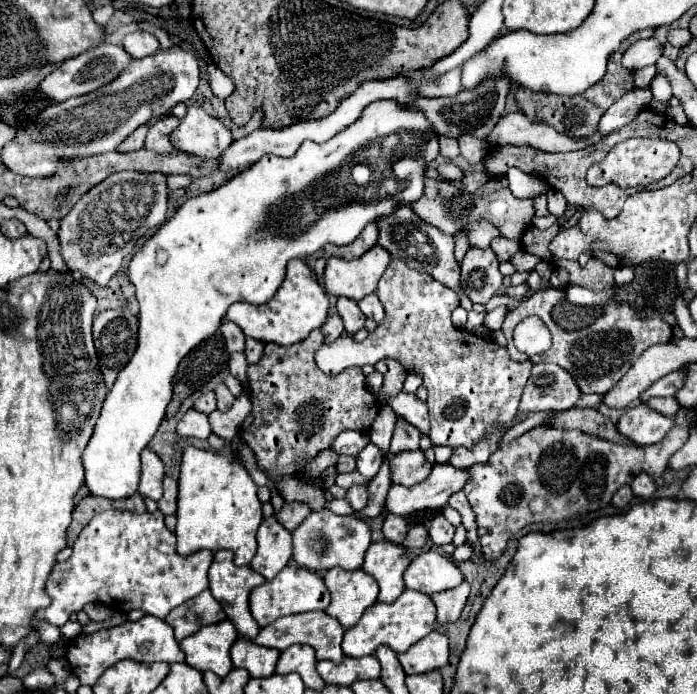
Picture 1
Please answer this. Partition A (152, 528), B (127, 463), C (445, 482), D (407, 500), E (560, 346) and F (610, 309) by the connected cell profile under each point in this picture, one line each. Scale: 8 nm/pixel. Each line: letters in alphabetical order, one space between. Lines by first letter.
A
B
C D
E F

